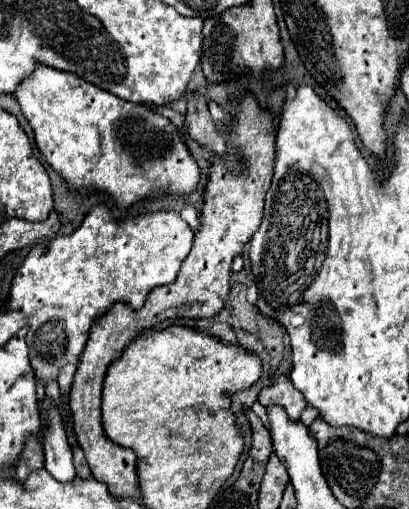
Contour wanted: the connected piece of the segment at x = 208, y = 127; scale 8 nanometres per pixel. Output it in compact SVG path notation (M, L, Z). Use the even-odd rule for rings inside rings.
M192 92L188 96L188 102L186 102L186 116L184 116L184 122L186 122L186 130L188 130L188 136L208 148L212 148L216 154L224 154L226 152L226 144L224 144L224 138L216 132L216 126L214 126L214 120L208 112L208 106L204 102L204 98L198 94L198 92Z

